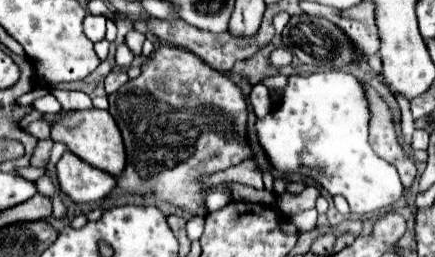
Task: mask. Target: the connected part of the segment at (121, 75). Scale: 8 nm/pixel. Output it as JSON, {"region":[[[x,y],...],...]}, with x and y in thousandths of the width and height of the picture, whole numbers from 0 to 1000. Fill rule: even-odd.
{"region":[[[257,276],[248,300],[244,300],[244,354],[248,362],[262,362],[271,339],[280,339],[285,323],[294,323],[294,292],[290,276]]]}

